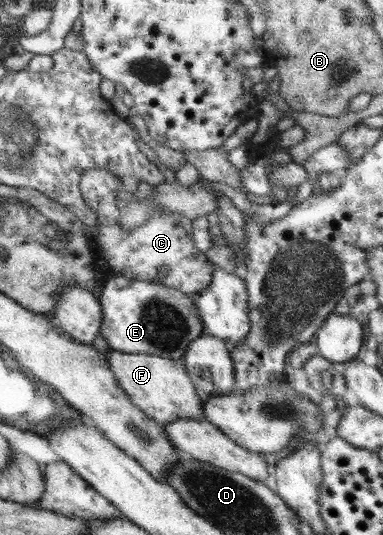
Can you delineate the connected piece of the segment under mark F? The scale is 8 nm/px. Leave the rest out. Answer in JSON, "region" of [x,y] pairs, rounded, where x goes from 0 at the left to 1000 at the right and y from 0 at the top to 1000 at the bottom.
{"region":[[[290,650],[282,654],[272,664],[311,723],[326,731],[337,750],[389,781],[431,796],[462,783],[512,783],[533,778],[527,766],[535,751],[514,738],[509,718],[488,701],[480,669],[439,673],[423,665],[324,660]]]}

